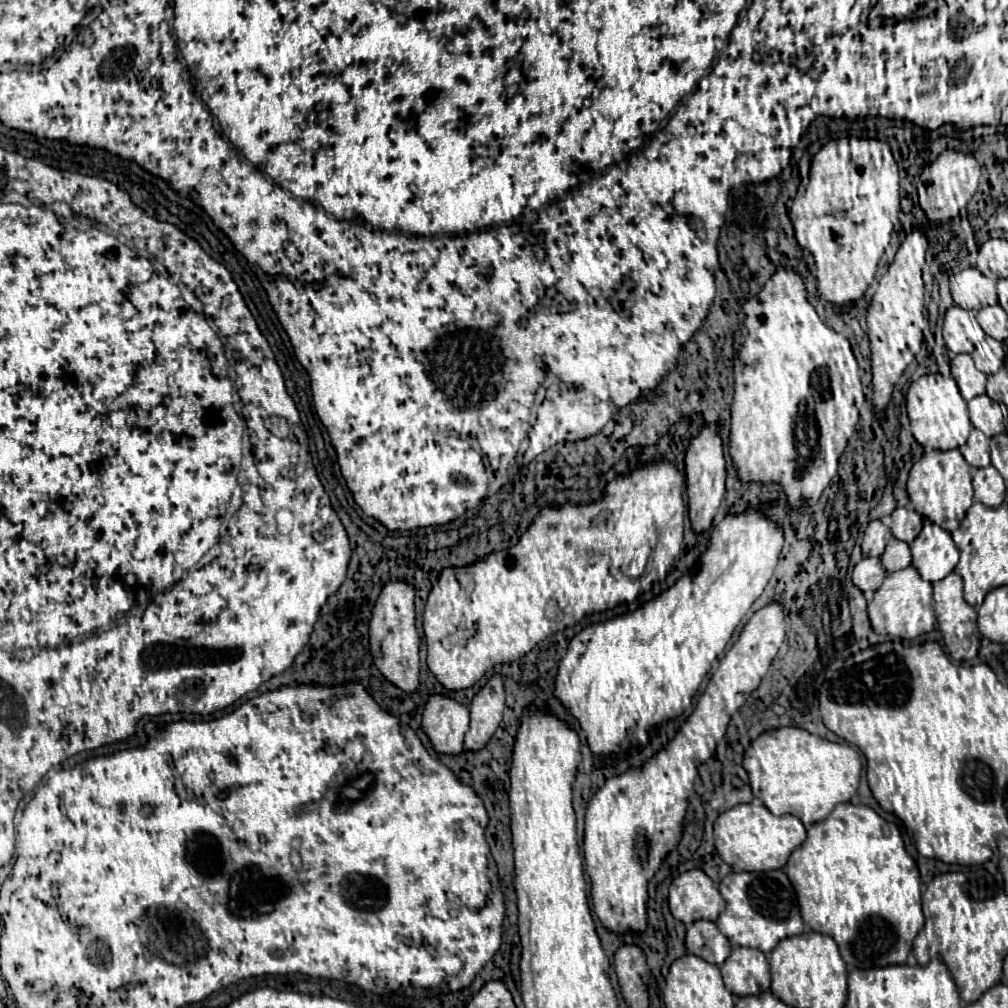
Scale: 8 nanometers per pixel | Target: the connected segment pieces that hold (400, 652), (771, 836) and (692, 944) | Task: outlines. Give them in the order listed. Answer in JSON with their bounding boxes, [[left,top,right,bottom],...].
[[370,583,421,693],[714,805,806,871],[686,921,730,965]]

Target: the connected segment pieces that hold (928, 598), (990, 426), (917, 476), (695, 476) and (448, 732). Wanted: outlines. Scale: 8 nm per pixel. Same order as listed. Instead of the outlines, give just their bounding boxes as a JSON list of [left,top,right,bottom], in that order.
[[868,567,936,641],[968,395,1004,437],[908,449,972,531],[682,425,726,531],[422,695,470,755]]

